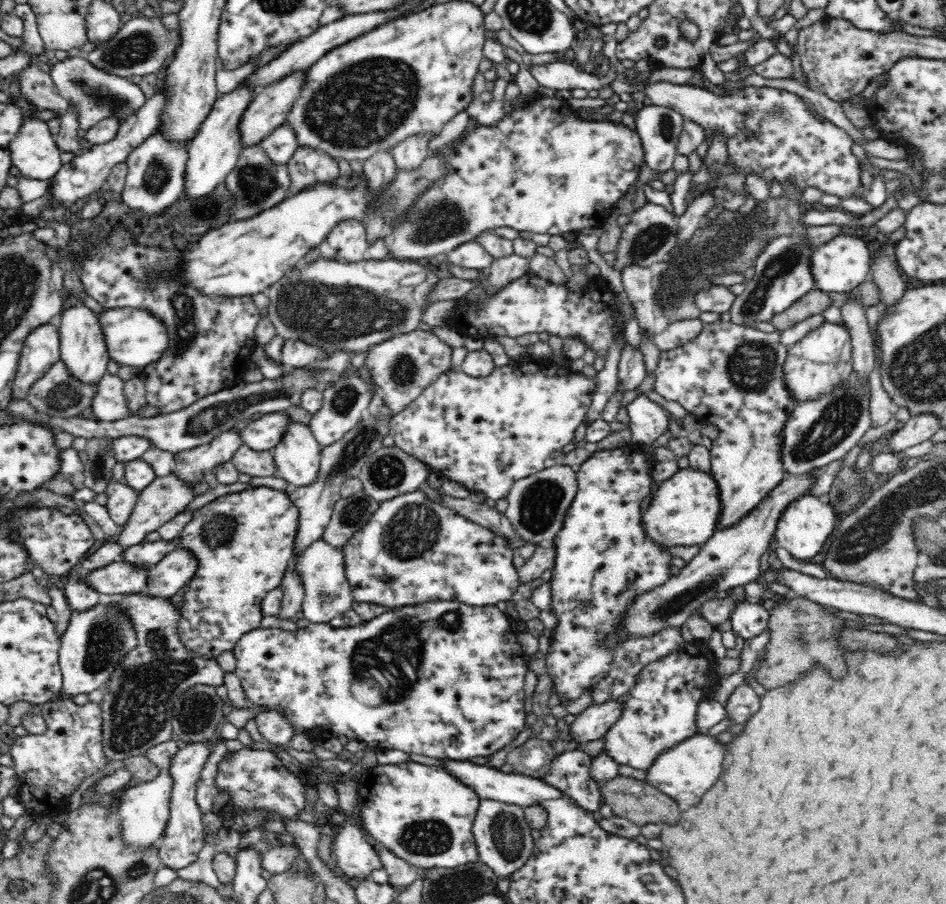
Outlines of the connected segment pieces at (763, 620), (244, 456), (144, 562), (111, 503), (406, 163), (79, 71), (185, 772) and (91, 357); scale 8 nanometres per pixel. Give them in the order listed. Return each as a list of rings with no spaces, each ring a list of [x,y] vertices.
[[[752,599],[740,601],[729,618],[731,630],[744,639],[760,636],[768,628],[769,616],[770,611],[758,601]]]
[[[242,445],[234,453],[231,460],[242,474],[249,474],[251,477],[271,477],[277,475],[276,465],[272,451],[254,451],[248,446]]]
[[[178,538],[170,542],[162,541],[162,539],[159,542],[152,543],[142,541],[139,545],[124,549],[122,561],[140,569],[150,570],[166,554],[176,549],[176,544],[178,544]]]
[[[110,478],[110,483],[104,494],[107,495],[105,507],[112,520],[121,526],[125,525],[136,506],[138,496],[136,490],[124,482],[115,482]]]
[[[414,135],[390,150],[396,170],[415,171],[427,158],[428,142],[428,137]]]
[[[77,55],[58,61],[50,70],[50,77],[58,92],[76,109],[79,130],[87,131],[101,120],[116,117],[120,125],[144,106],[144,92],[130,78],[116,76],[96,68],[85,56]]]
[[[219,737],[212,741],[206,741],[206,744],[181,745],[167,769],[170,777],[172,777],[172,792],[169,804],[170,822],[168,822],[168,828],[166,828],[166,832],[164,832],[164,836],[158,844],[159,858],[164,867],[173,868],[176,871],[186,868],[196,862],[199,852],[202,850],[205,840],[201,822],[203,813],[200,811],[198,803],[196,803],[196,786],[204,764],[217,739]]]
[[[80,303],[77,307],[70,307],[61,314],[61,324],[58,329],[60,361],[68,367],[68,373],[72,373],[72,377],[82,383],[98,385],[107,373],[106,366],[111,359],[96,313],[84,303]]]

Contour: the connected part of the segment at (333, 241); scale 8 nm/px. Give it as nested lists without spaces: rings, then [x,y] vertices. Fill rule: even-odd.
[[[346,219],[327,235],[325,241],[334,249],[336,258],[345,262],[360,262],[366,259],[369,243],[365,226],[356,219]]]

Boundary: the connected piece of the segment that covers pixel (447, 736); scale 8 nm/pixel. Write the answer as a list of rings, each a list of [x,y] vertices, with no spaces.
[[[458,601],[427,602],[423,605],[386,609],[379,616],[348,628],[334,628],[330,623],[310,623],[295,631],[263,627],[251,630],[240,637],[236,646],[233,646],[232,651],[237,660],[234,673],[240,679],[246,697],[254,705],[278,712],[290,722],[294,734],[312,735],[319,741],[319,745],[328,738],[338,738],[342,735],[350,741],[362,740],[368,747],[377,751],[401,750],[410,755],[424,755],[448,761],[468,761],[479,756],[490,757],[505,748],[525,729],[524,685],[529,668],[526,666],[526,655],[518,643],[519,632],[515,621],[496,605],[470,606]]]

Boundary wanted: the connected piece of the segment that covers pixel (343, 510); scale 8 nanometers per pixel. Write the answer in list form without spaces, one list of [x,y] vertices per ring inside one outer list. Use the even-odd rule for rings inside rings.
[[[363,491],[341,498],[333,505],[333,513],[321,535],[326,545],[342,550],[343,546],[358,534],[372,514],[378,510],[379,502],[368,497]]]

